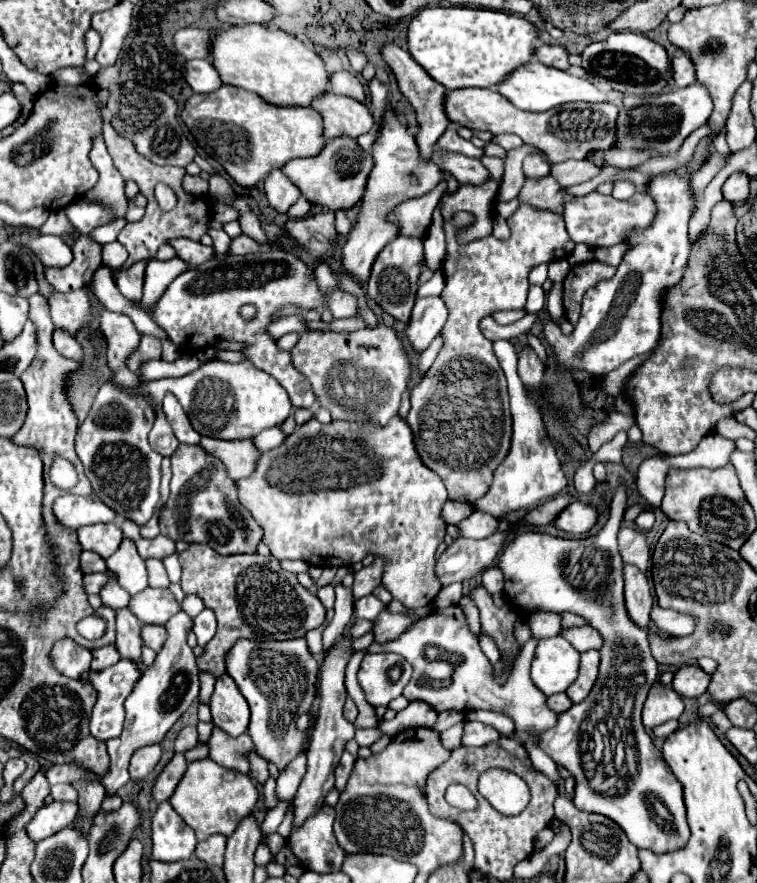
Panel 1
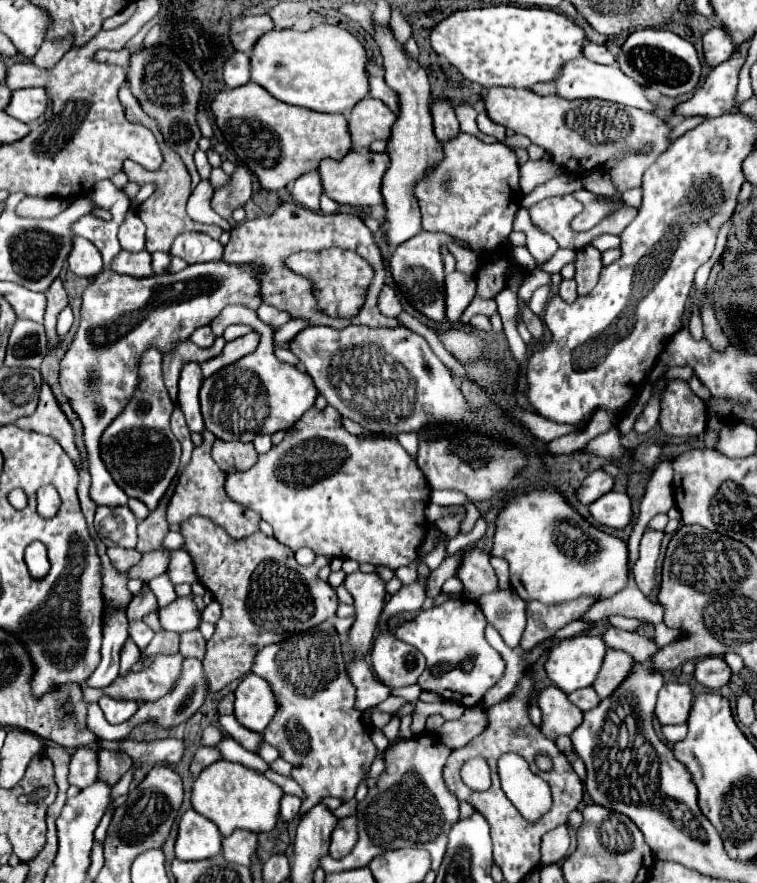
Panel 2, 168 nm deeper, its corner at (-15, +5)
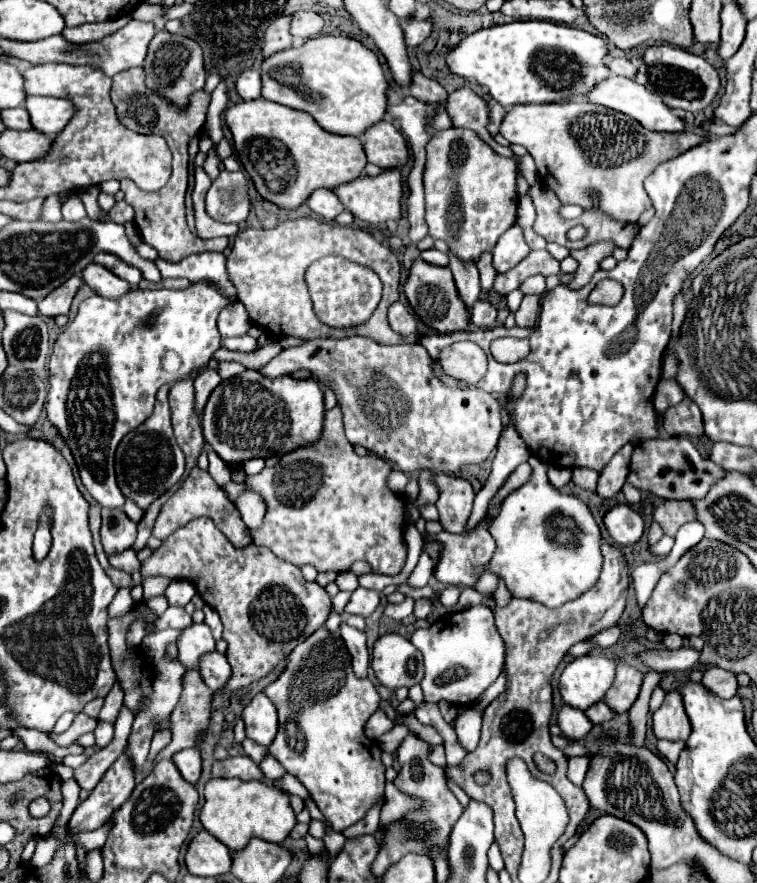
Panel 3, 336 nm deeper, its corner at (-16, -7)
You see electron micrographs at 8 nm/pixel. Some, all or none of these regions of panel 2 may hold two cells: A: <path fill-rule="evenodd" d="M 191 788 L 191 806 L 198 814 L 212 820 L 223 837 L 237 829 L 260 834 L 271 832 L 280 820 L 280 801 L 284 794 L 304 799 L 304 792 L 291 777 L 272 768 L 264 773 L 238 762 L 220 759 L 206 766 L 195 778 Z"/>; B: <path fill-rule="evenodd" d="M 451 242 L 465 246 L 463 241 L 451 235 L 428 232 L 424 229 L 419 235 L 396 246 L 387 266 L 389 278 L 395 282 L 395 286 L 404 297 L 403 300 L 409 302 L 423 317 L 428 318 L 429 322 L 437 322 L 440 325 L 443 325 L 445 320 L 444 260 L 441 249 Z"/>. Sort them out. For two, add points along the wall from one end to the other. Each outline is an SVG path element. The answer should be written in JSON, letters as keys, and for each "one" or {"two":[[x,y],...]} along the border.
{"A":{"two":[[263,774],[274,783],[284,793]]},"B":"one"}

